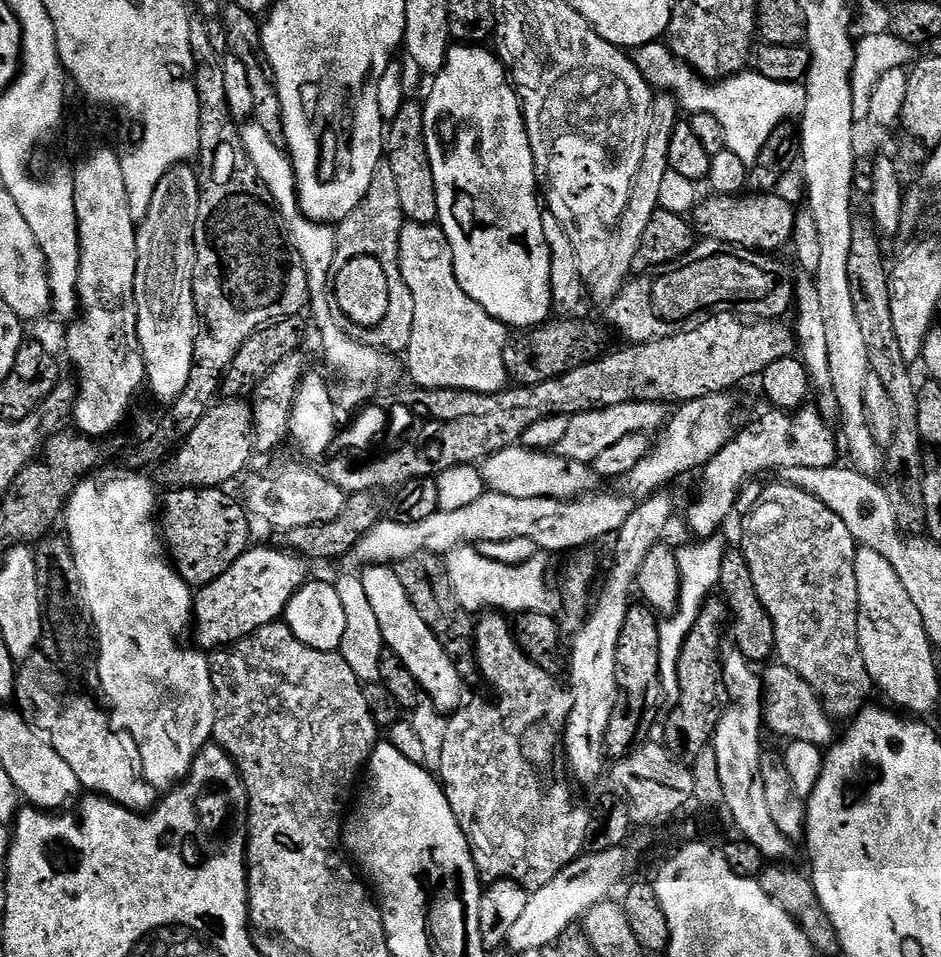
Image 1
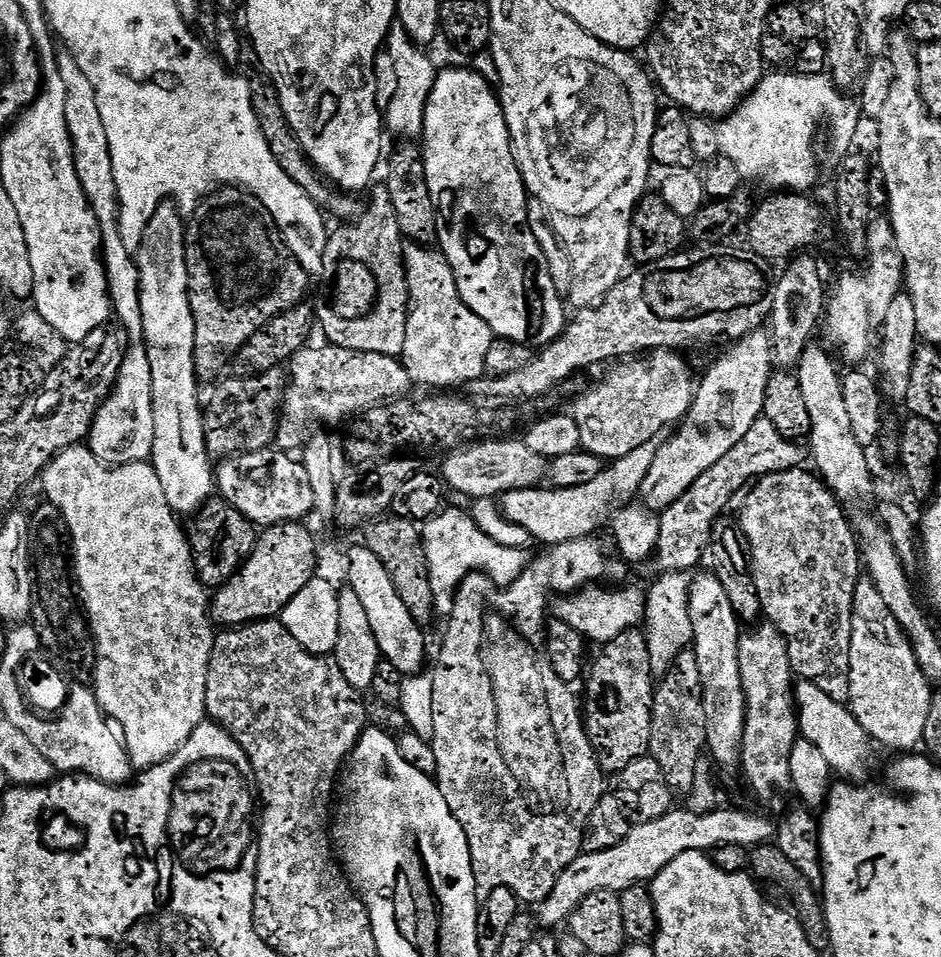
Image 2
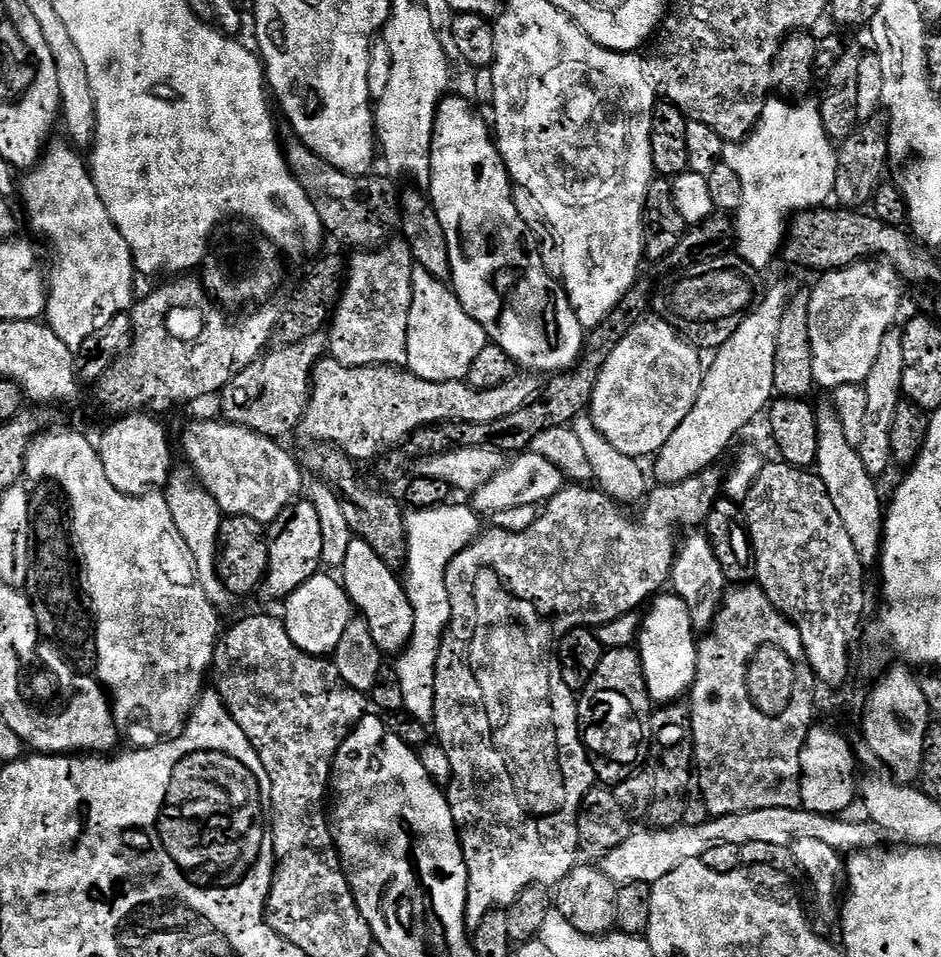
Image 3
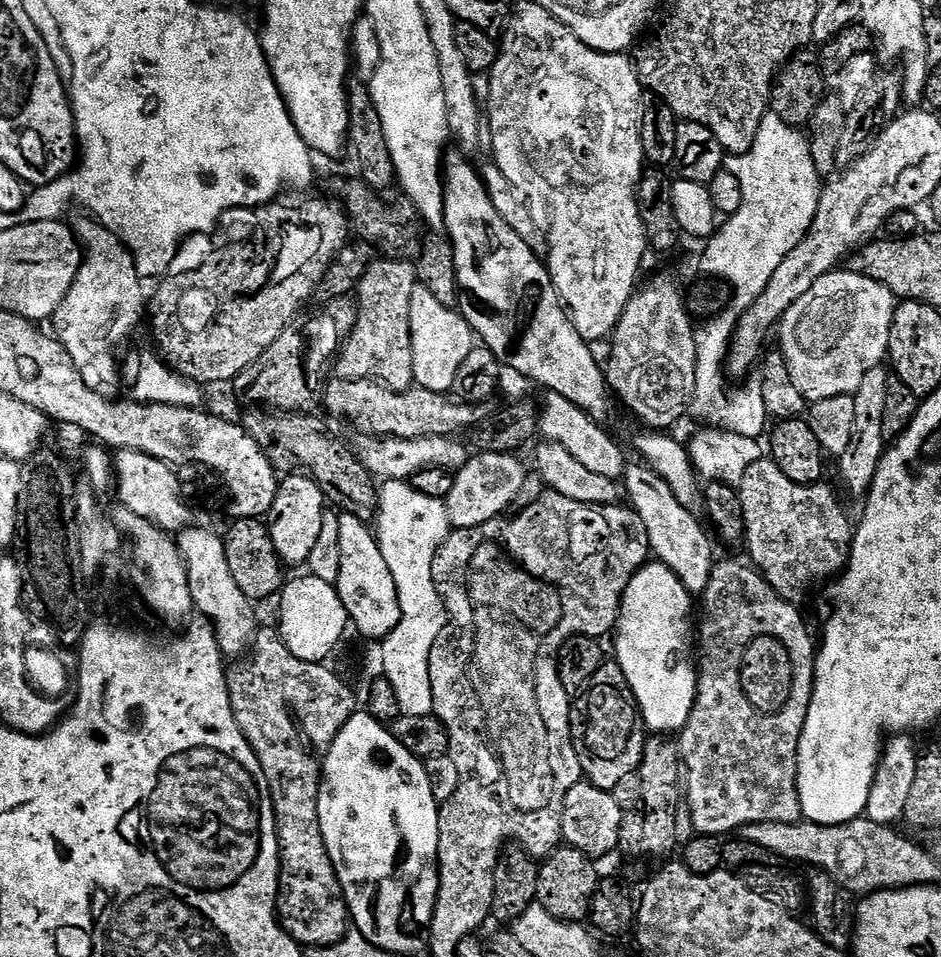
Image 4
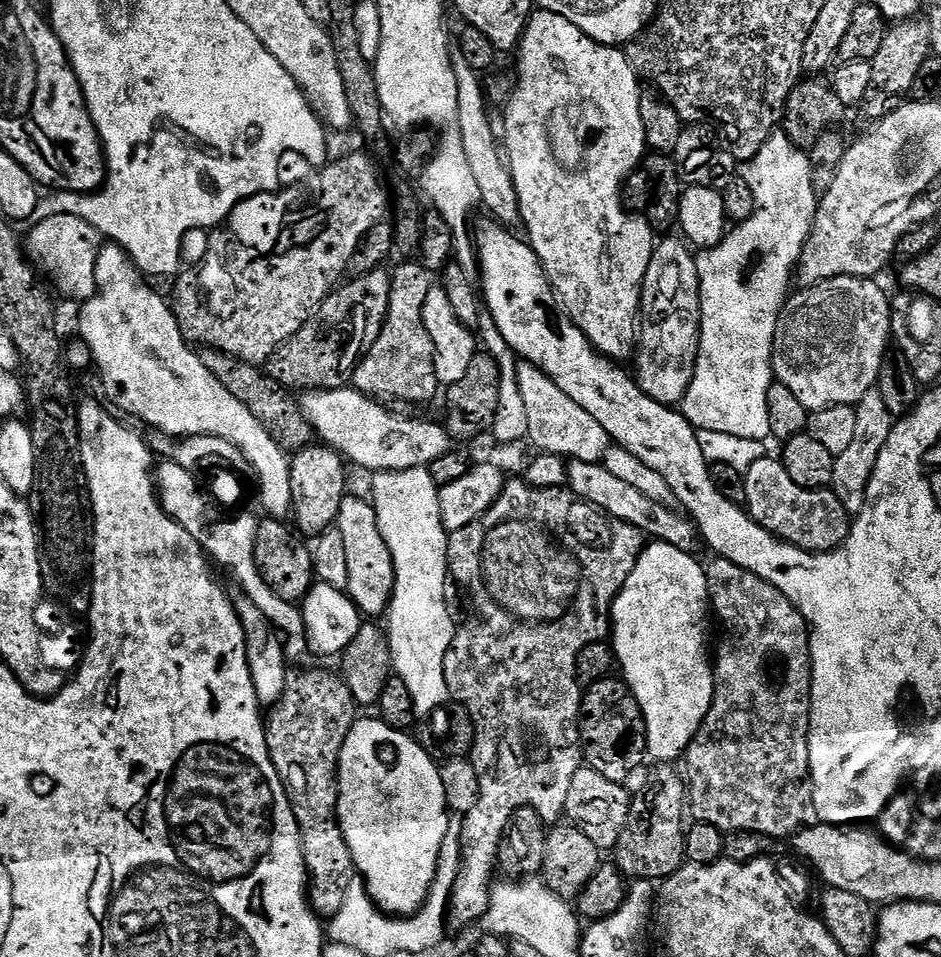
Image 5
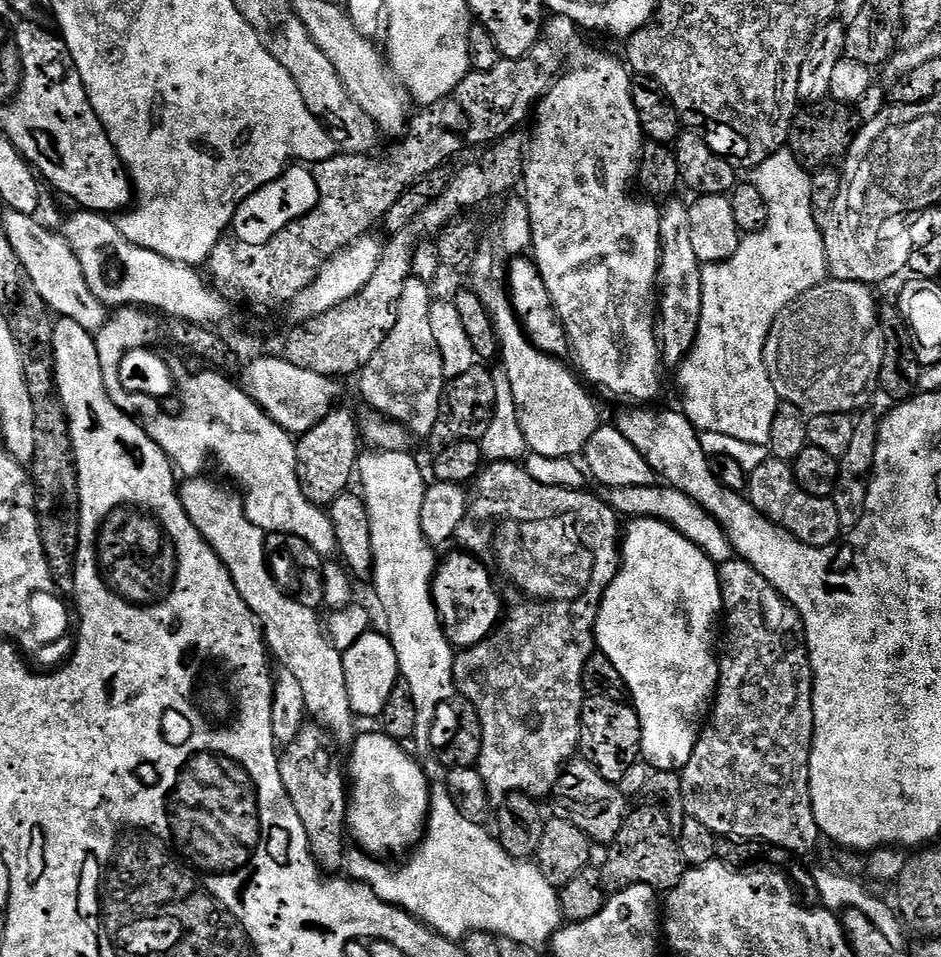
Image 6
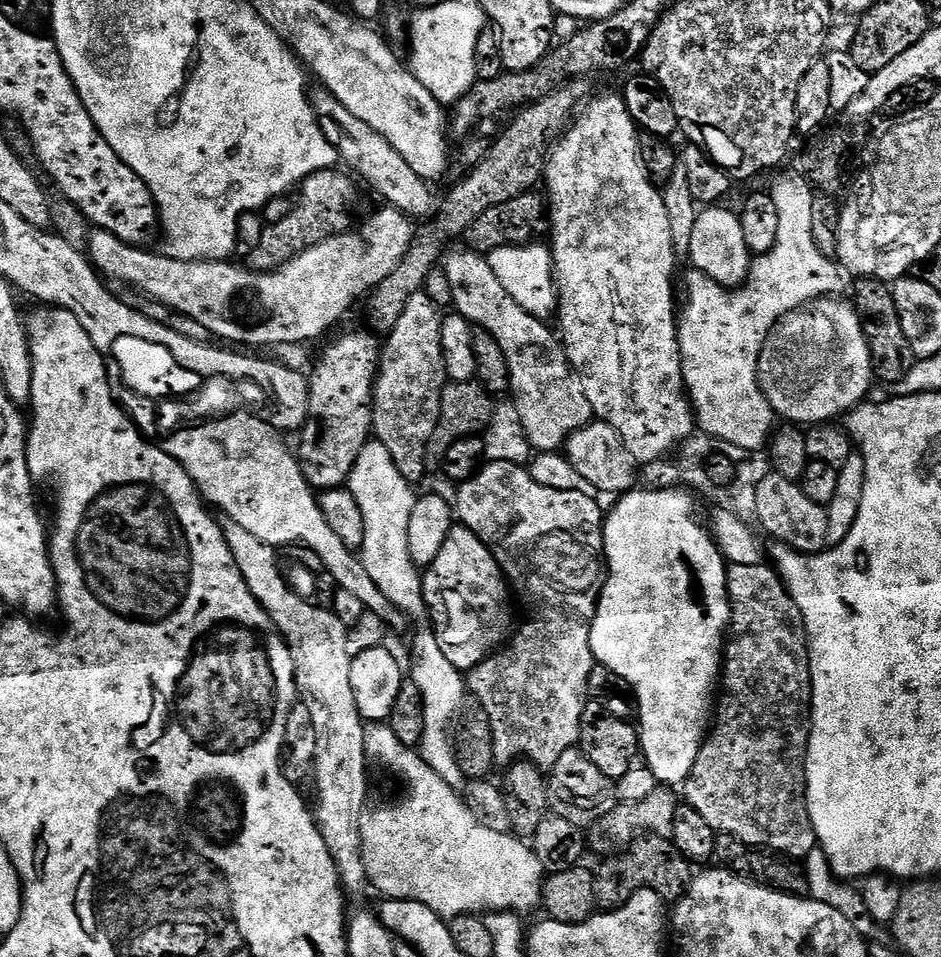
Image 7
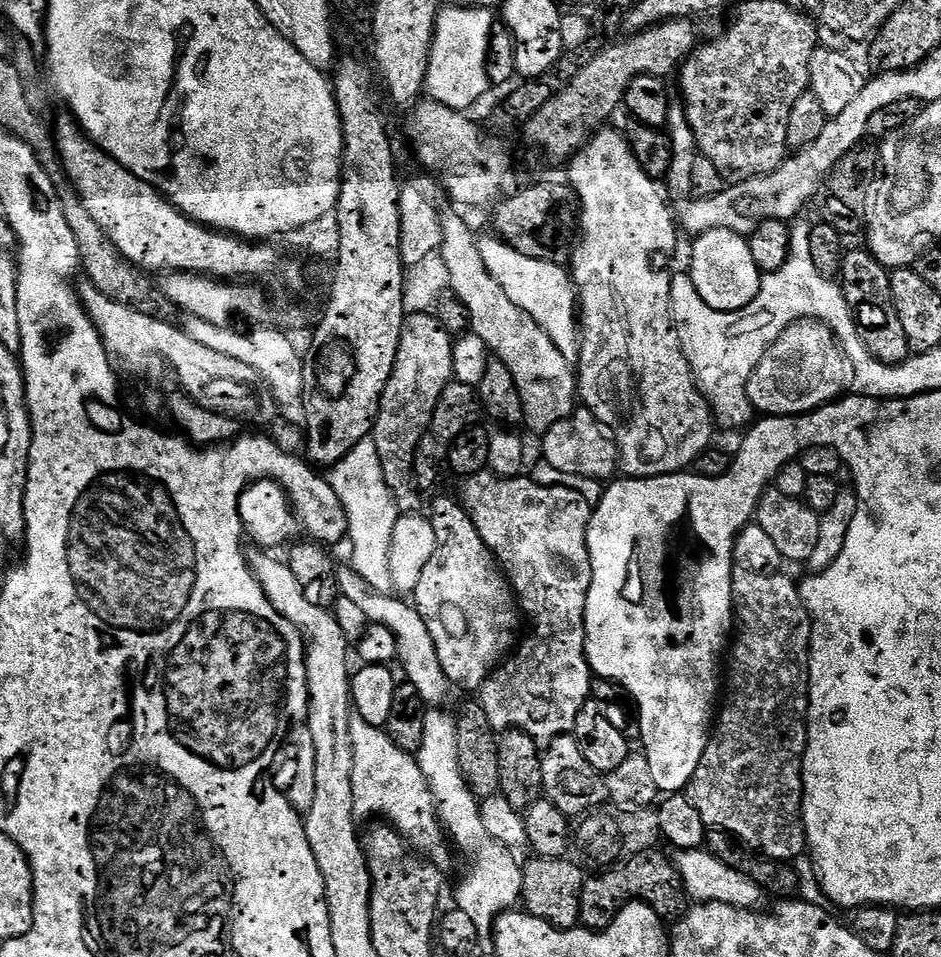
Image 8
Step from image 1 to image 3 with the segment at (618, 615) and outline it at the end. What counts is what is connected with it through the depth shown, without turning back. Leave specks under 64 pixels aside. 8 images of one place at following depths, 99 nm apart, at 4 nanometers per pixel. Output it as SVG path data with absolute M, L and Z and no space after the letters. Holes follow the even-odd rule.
M784 284L772 288L768 293L763 293L762 299L749 312L748 317L734 330L734 334L721 346L715 349L716 356L707 365L704 373L704 385L698 394L698 402L694 404L694 410L682 420L682 426L674 430L670 436L670 442L662 446L662 450L655 457L656 476L661 485L682 483L694 475L698 475L717 463L715 461L732 444L732 439L759 414L772 404L775 388L775 350L778 332L781 329L783 315L787 312L790 299L790 291Z

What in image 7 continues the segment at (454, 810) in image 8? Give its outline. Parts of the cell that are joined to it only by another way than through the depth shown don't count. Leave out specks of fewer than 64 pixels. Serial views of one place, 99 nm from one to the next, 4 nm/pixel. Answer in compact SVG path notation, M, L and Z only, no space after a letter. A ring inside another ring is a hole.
M428 638L424 640L416 648L416 684L420 687L420 692L424 695L422 697L422 705L424 712L424 729L422 730L422 736L418 745L418 753L431 770L441 776L452 788L460 790L465 787L466 779L462 770L458 766L458 758L456 757L456 745L454 743L452 719L456 715L461 715L460 707L462 709L466 704L466 680L460 671L455 668L452 663L446 658L446 654L442 654L439 644L436 643L435 639Z

